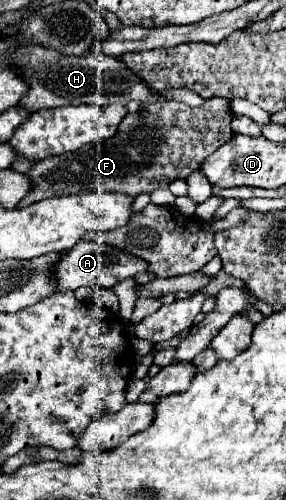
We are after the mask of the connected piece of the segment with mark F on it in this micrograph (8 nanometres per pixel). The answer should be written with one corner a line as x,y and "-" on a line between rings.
211,98
199,108
191,108
173,100
143,106
145,116
141,118
139,128
131,132
119,132
111,140
87,144
81,150
33,164
27,172
31,190
17,208
29,206
43,198
85,192
119,192
133,198
139,194
149,194
157,188
167,188
175,178
187,178
203,164
207,156
211,156
235,136
231,128
233,112
229,102
223,98

